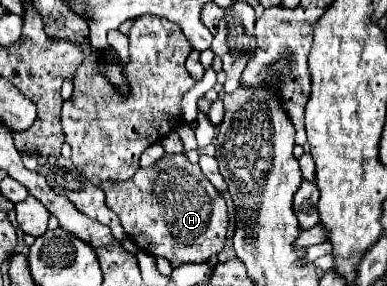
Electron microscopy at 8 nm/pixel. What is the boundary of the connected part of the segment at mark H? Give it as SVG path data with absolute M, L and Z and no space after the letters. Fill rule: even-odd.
M185 153L163 155L153 167L139 169L125 183L103 183L101 189L107 195L107 207L115 211L127 235L147 253L159 255L171 261L173 267L183 263L205 263L211 255L225 249L225 235L229 229L229 213L223 195L201 173L201 167L191 163Z

